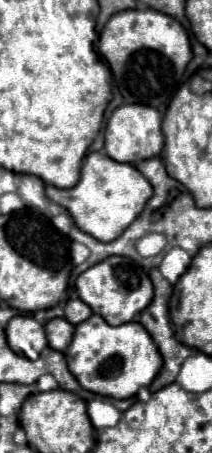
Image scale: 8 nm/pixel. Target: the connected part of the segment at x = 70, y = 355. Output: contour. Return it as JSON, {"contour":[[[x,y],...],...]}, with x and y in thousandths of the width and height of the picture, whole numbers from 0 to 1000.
{"contour":[[[429,695],[410,709],[392,709],[392,717],[354,722],[354,740],[307,775],[307,792],[325,819],[382,845],[382,854],[533,881],[608,881],[646,872],[665,854],[712,850],[769,810],[769,788],[665,713],[608,709],[599,717],[533,722],[505,717],[505,709],[486,709],[467,695]]]}

